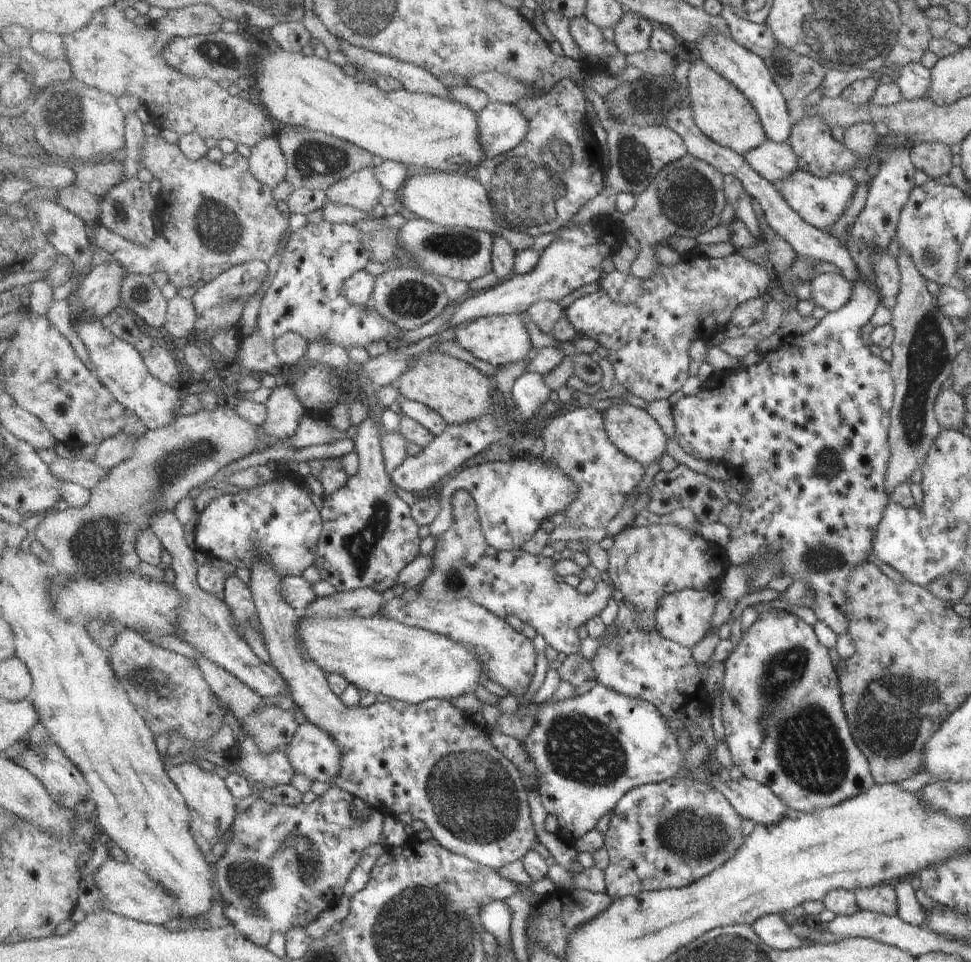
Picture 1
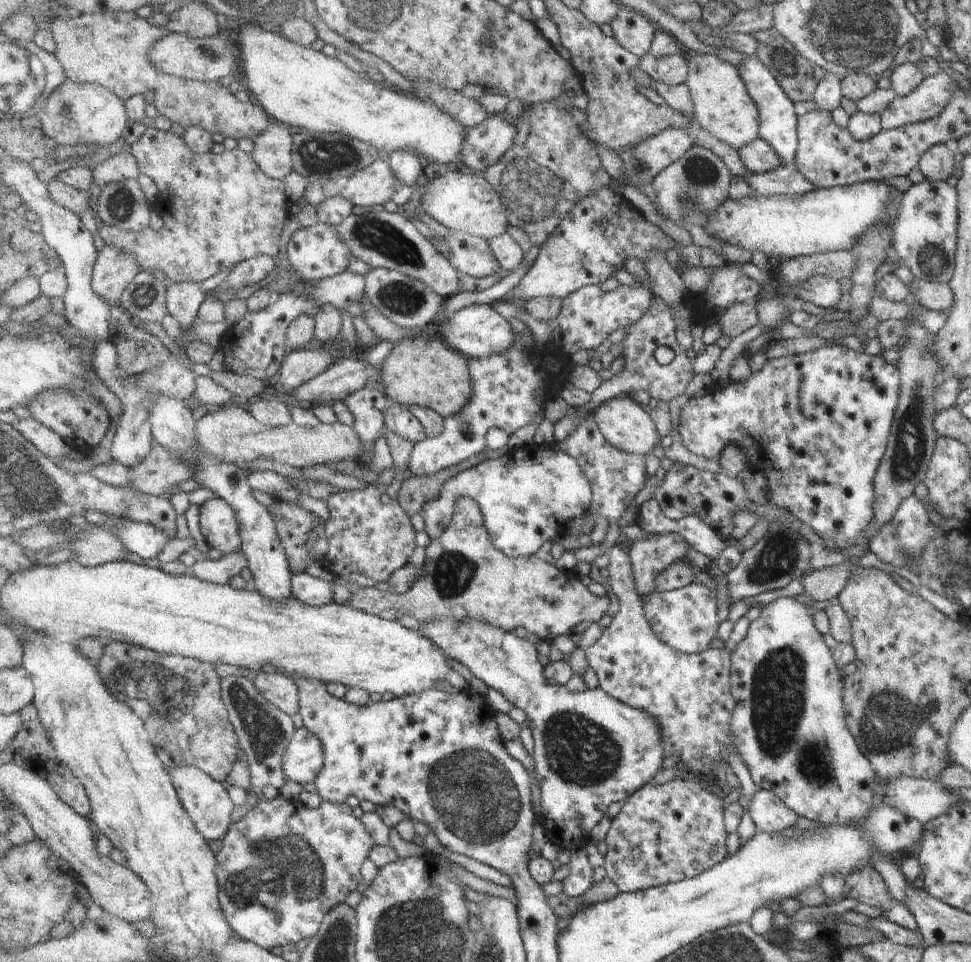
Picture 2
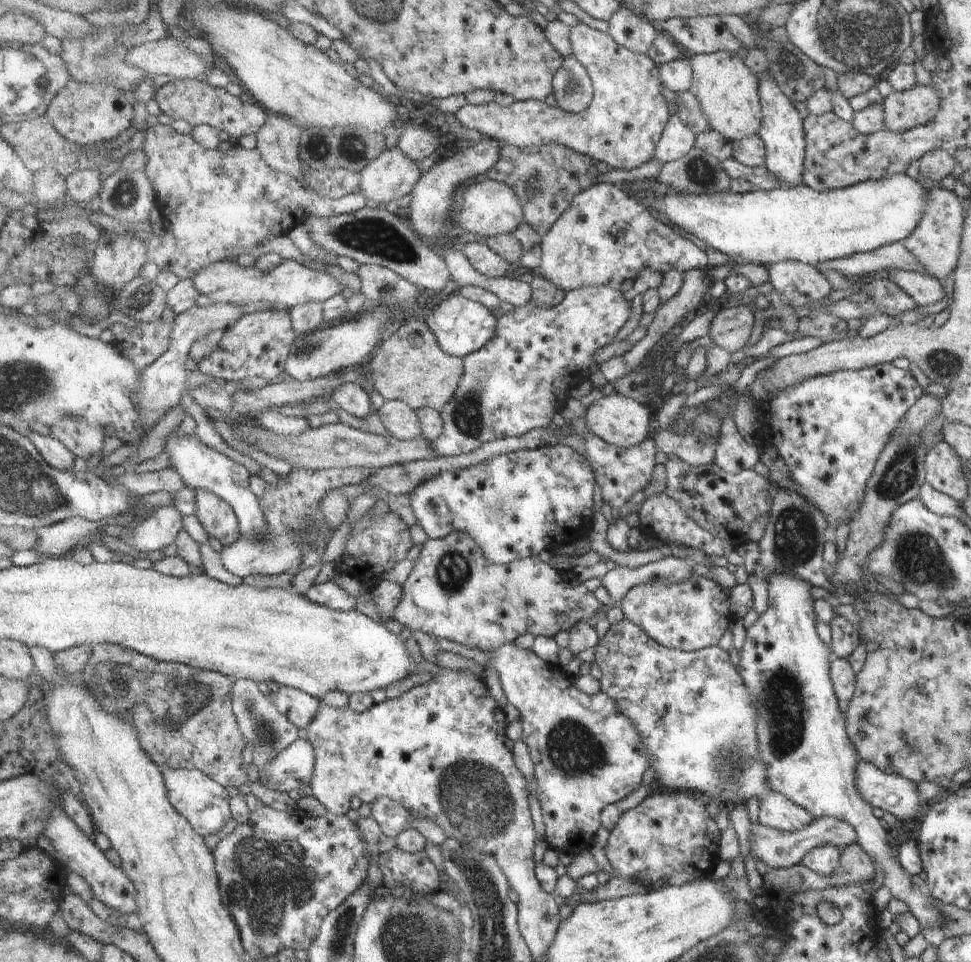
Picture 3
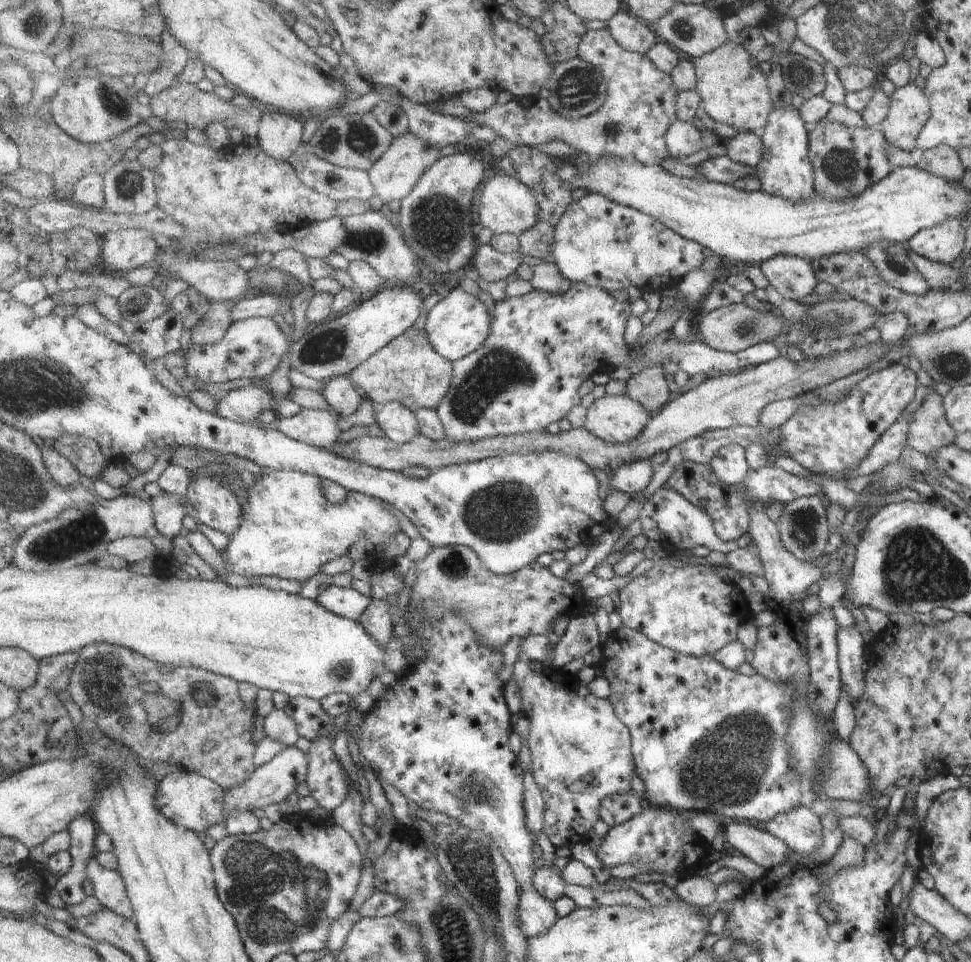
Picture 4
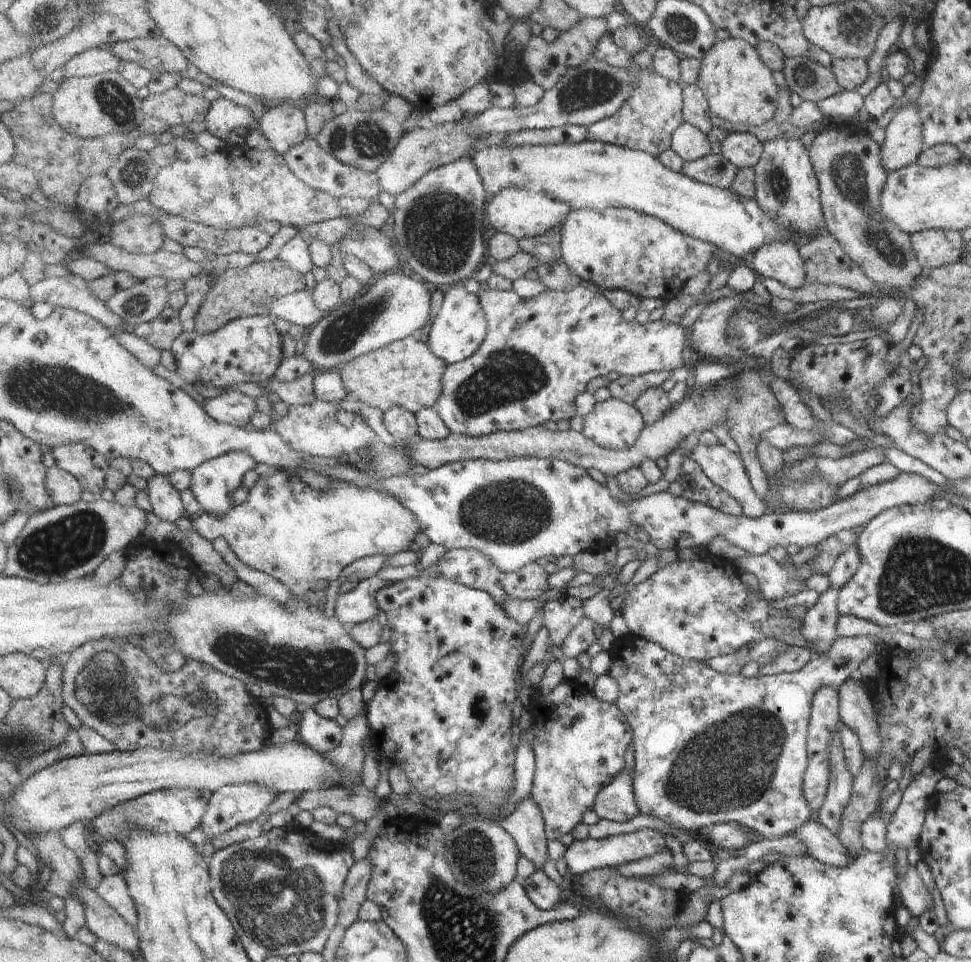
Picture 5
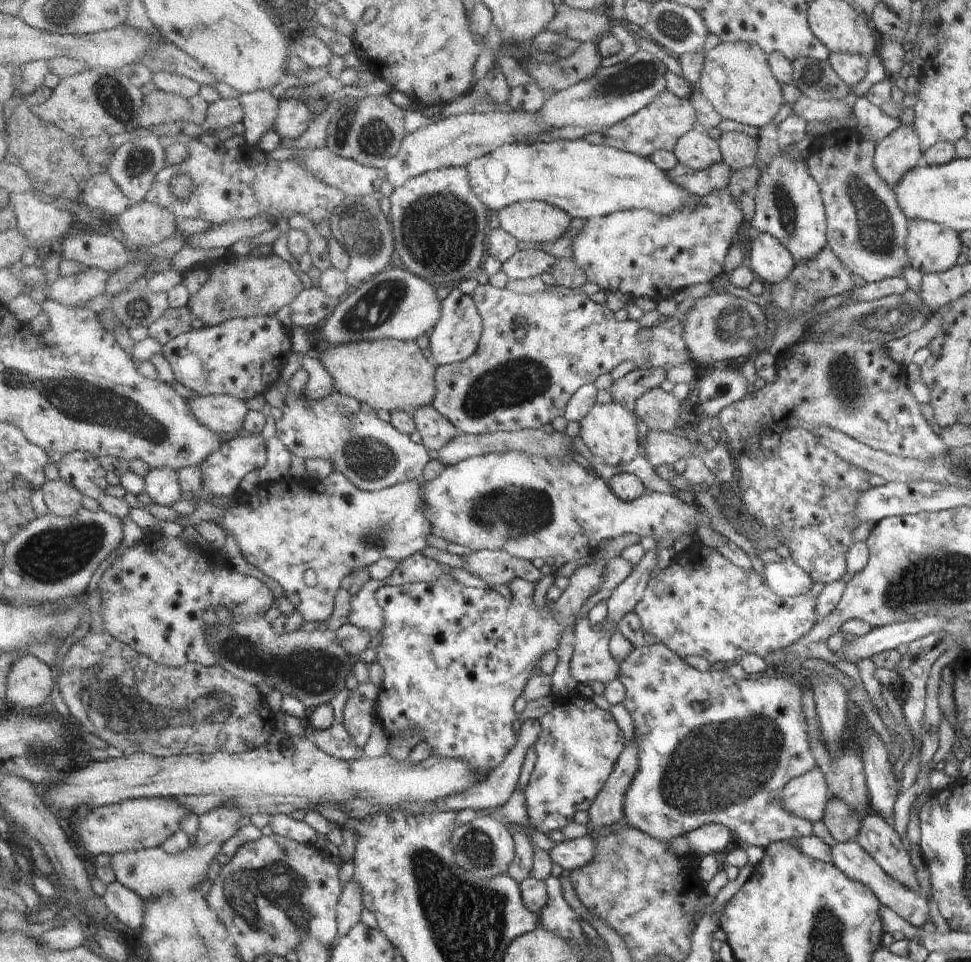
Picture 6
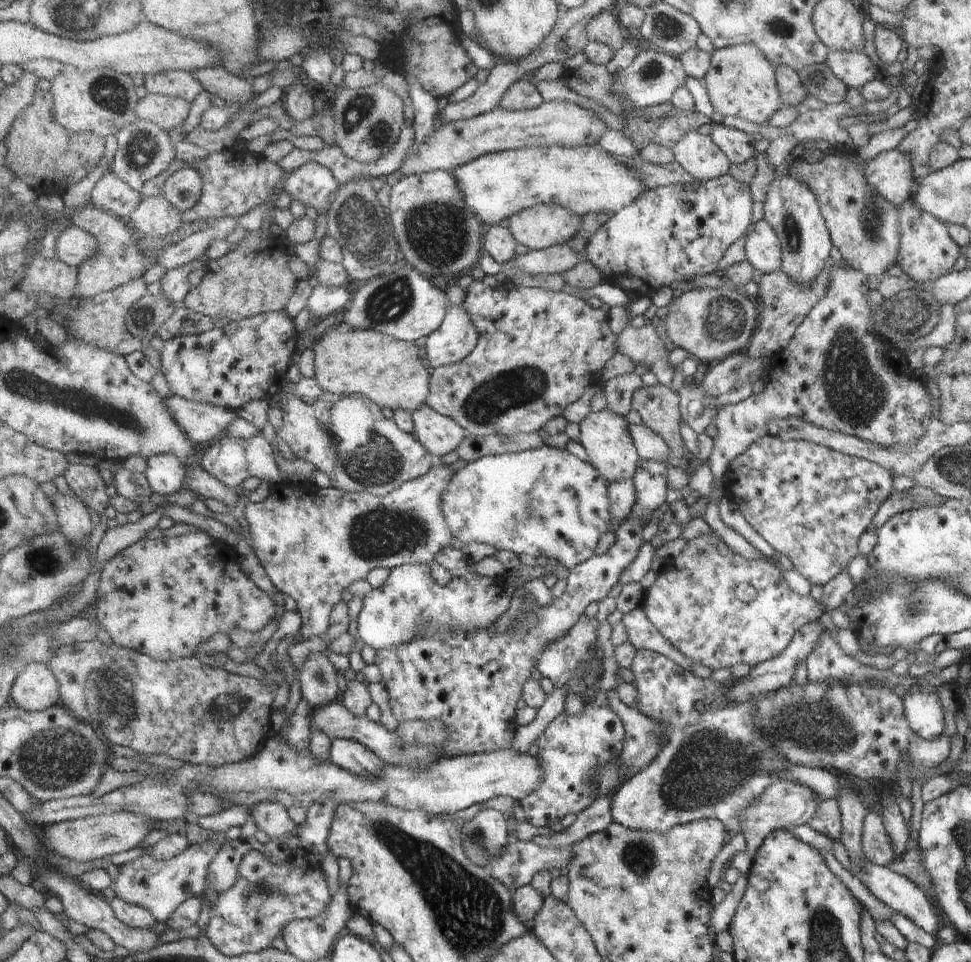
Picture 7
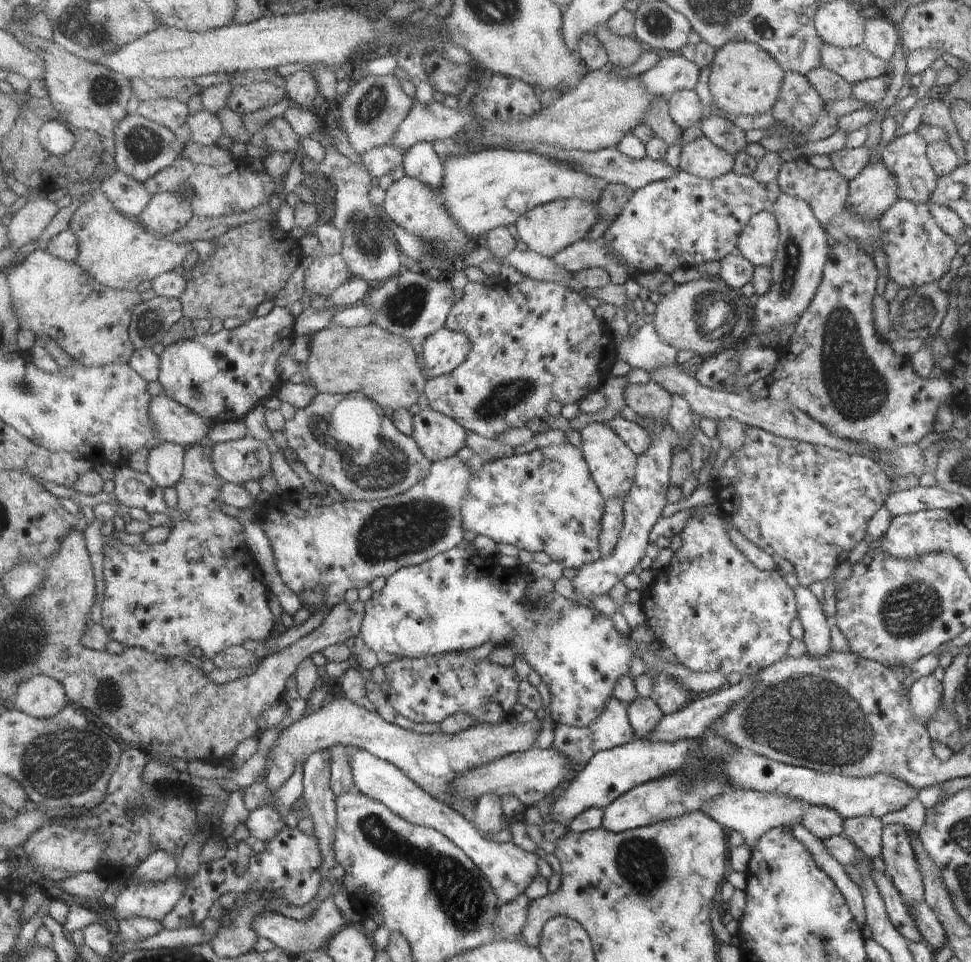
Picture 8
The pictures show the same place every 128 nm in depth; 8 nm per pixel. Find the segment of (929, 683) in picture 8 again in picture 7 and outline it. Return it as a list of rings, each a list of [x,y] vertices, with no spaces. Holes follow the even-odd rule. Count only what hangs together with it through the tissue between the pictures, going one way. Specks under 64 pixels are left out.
[[[912,685],[901,696],[903,716],[915,736],[931,740],[943,732],[938,697],[919,685]]]

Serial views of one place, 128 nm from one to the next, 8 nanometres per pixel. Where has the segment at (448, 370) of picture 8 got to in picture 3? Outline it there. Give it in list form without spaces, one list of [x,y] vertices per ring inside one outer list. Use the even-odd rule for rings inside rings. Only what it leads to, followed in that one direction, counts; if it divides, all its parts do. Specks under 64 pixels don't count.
[[[453,292],[441,304],[433,308],[431,314],[426,317],[429,329],[436,335],[441,348],[447,354],[465,358],[469,354],[484,349],[496,337],[499,320],[493,316],[489,308],[485,308],[479,302],[471,302],[469,298]]]

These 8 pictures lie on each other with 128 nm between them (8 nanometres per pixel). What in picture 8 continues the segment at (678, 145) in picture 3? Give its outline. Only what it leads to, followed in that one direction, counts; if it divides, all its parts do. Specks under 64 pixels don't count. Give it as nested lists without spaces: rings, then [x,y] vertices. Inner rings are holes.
[[[703,136],[681,146],[679,170],[702,179],[716,179],[732,170],[735,158]]]

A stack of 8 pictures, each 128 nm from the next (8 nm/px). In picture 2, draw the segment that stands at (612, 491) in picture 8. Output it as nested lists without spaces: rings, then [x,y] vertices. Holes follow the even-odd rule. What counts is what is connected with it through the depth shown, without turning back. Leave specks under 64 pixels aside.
[[[630,395],[605,402],[595,411],[595,420],[607,441],[625,452],[644,458],[647,454],[652,454],[657,442],[661,442],[661,434],[657,431],[653,418],[649,416],[648,408],[639,406]]]

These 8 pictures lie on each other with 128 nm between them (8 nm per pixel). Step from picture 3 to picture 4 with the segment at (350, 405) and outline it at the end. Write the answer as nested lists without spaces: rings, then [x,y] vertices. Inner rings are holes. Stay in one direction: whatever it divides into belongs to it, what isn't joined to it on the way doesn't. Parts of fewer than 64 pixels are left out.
[[[348,376],[334,377],[327,381],[322,394],[341,416],[353,416],[363,404],[361,391],[349,380]]]

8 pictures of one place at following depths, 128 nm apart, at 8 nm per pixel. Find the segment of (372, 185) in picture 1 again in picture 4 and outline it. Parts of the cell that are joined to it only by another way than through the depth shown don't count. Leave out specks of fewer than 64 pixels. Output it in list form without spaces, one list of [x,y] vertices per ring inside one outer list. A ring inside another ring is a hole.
[[[405,134],[399,136],[391,148],[381,156],[380,161],[368,171],[371,184],[375,190],[376,196],[384,203],[389,203],[392,200],[403,200],[413,193],[413,188],[424,177],[425,172],[440,160],[441,152],[429,148],[425,142],[419,142],[415,138],[415,134]]]

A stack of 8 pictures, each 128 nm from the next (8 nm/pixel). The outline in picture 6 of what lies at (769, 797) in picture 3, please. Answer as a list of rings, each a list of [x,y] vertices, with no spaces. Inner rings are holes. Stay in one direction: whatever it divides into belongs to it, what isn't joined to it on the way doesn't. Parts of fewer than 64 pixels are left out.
[[[836,842],[833,846],[829,846],[829,850],[831,850],[831,864],[842,874],[856,882],[861,882],[863,886],[867,886],[882,906],[893,910],[896,916],[908,924],[922,929],[925,920],[928,918],[928,902],[922,894],[915,894],[913,890],[909,890],[909,888],[901,886],[899,882],[895,882],[893,878],[889,878],[873,861],[873,858],[865,850],[862,850],[856,842]]]

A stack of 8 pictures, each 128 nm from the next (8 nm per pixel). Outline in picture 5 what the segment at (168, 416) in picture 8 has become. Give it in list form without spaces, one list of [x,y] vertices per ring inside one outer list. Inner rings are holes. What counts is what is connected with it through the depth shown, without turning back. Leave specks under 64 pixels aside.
[[[232,389],[215,398],[205,399],[201,406],[217,422],[246,428],[251,427],[252,416],[257,411],[257,402],[253,397]]]

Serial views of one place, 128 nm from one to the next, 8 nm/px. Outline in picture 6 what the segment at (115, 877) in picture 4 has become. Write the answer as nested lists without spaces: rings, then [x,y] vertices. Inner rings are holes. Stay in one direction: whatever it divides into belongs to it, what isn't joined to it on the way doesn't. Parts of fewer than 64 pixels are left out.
[[[118,881],[106,887],[107,894],[103,900],[120,925],[135,930],[142,928],[145,917],[144,899]]]

